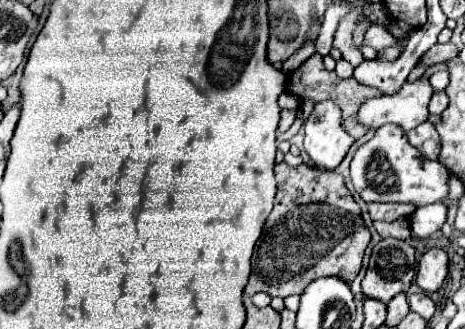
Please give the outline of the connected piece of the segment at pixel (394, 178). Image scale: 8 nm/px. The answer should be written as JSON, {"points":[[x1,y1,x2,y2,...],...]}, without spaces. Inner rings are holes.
{"points":[[396,125,380,127,376,135,354,153,350,175,354,189,366,203,414,203,416,207,424,207,442,201,449,206,448,169,438,161,422,157,422,153,408,143,406,133]]}

